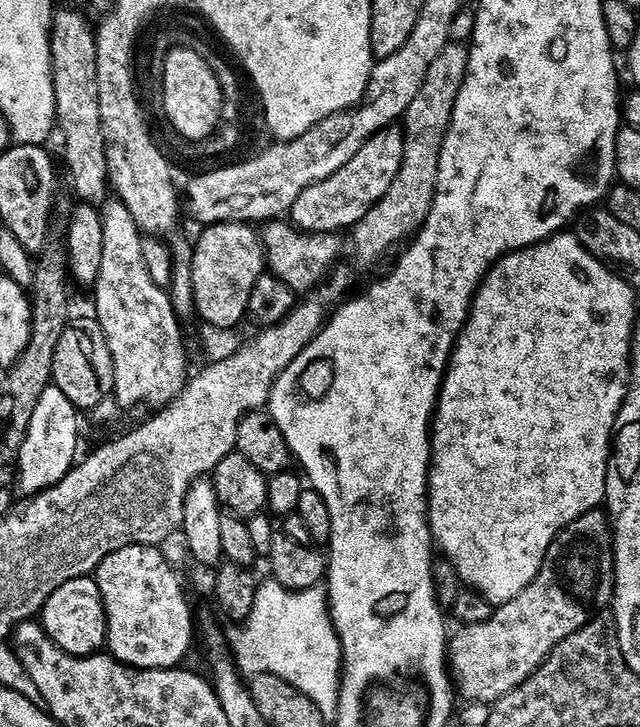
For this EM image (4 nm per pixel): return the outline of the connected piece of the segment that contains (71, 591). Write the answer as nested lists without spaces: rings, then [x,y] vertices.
[[[80,576],[77,580],[66,582],[45,602],[43,635],[54,641],[60,651],[69,656],[94,656],[105,647],[108,638],[108,622],[104,614],[104,600],[95,579]]]

